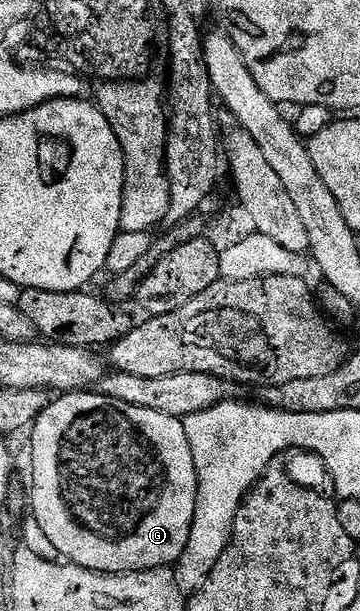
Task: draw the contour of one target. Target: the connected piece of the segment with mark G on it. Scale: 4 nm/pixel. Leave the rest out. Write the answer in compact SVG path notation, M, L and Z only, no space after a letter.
M93 390L72 391L57 396L40 413L32 428L34 440L30 443L30 463L34 466L34 484L28 487L28 503L34 506L32 517L44 529L48 541L58 550L59 556L67 563L74 563L84 569L102 571L105 575L126 575L129 571L155 571L158 567L169 568L178 562L188 545L192 533L192 517L196 513L198 496L198 474L196 461L192 457L192 445L188 445L188 433L184 433L181 419L168 417L168 413L156 413L152 409L140 409L124 401L95 393Z

